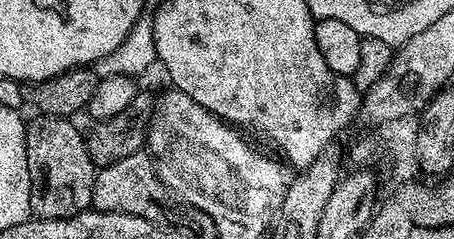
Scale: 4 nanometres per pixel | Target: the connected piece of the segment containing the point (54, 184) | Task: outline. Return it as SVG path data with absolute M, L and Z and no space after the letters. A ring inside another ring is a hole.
M35 114L26 124L26 152L28 153L28 173L30 174L30 210L37 218L40 219L71 219L80 213L91 210L92 207L92 189L94 188L94 177L96 168L92 157L86 148L86 135L78 132L78 127L66 117L55 117L53 115Z

